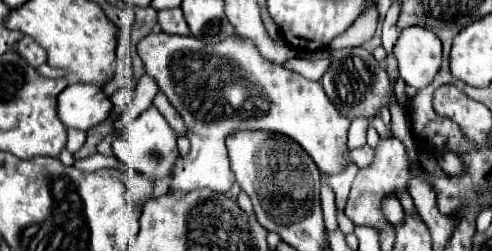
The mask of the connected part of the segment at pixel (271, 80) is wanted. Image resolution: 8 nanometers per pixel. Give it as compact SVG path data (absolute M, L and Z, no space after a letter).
M158 31L138 43L138 55L144 61L146 73L156 79L160 91L188 125L192 149L176 163L170 189L192 191L210 187L228 193L234 183L234 173L230 169L225 141L238 129L260 129L292 137L326 175L342 173L352 161L346 147L350 121L336 113L322 85L264 59L246 37L232 35L222 43L204 45L192 35L182 37Z

